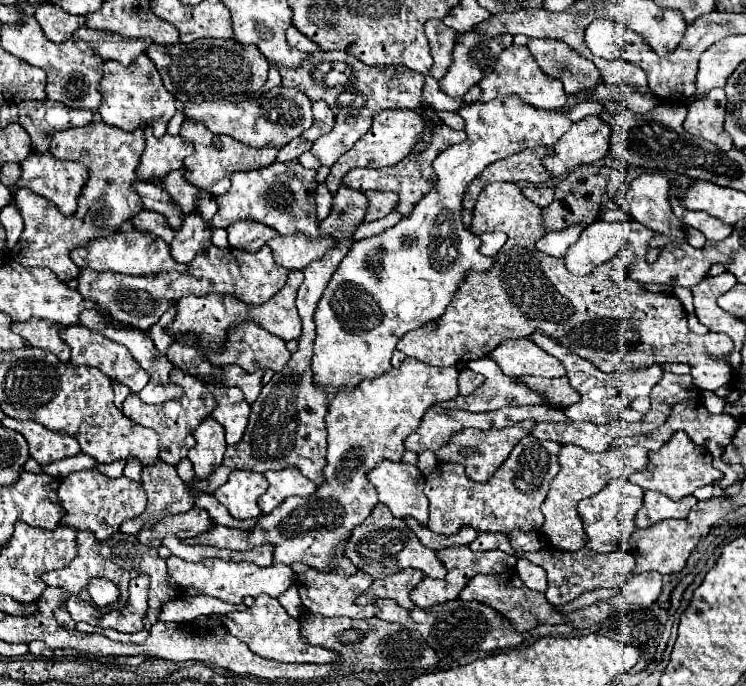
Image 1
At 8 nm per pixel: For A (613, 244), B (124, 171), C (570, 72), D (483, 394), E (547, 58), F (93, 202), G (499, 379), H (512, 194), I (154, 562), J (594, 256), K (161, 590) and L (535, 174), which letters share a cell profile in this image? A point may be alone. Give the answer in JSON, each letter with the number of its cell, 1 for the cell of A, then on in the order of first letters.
{"A":1,"B":2,"C":3,"D":4,"E":3,"F":2,"G":4,"H":5,"I":6,"J":1,"K":6,"L":7}

